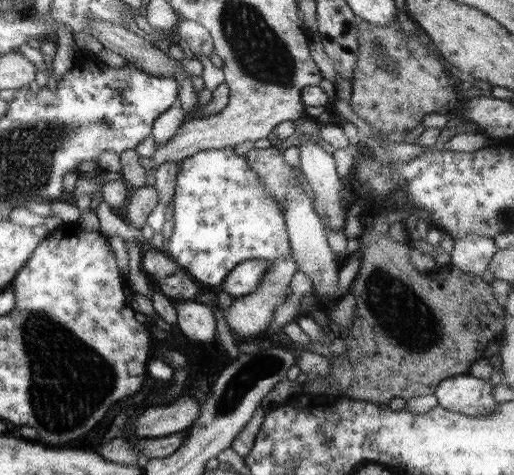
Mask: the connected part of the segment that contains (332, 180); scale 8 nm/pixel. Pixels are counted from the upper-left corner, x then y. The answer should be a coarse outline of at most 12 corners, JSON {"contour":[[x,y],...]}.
{"contour":[[297,142],[300,168],[327,231],[349,215],[340,202],[335,158],[314,142]]}

